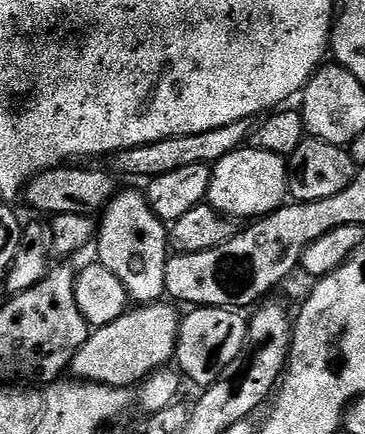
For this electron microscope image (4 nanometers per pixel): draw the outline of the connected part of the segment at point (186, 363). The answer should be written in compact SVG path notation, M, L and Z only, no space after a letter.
M198 306L188 312L189 315L181 318L177 333L176 369L198 388L214 386L220 378L226 377L229 365L243 348L246 319L241 319L236 309L223 306Z

